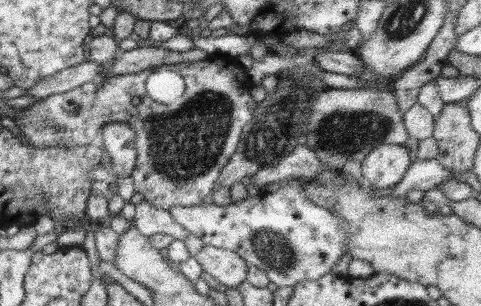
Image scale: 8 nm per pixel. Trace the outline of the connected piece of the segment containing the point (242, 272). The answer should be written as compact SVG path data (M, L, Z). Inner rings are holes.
M203 245L195 259L203 272L213 276L227 287L237 287L247 280L247 262L233 250Z

